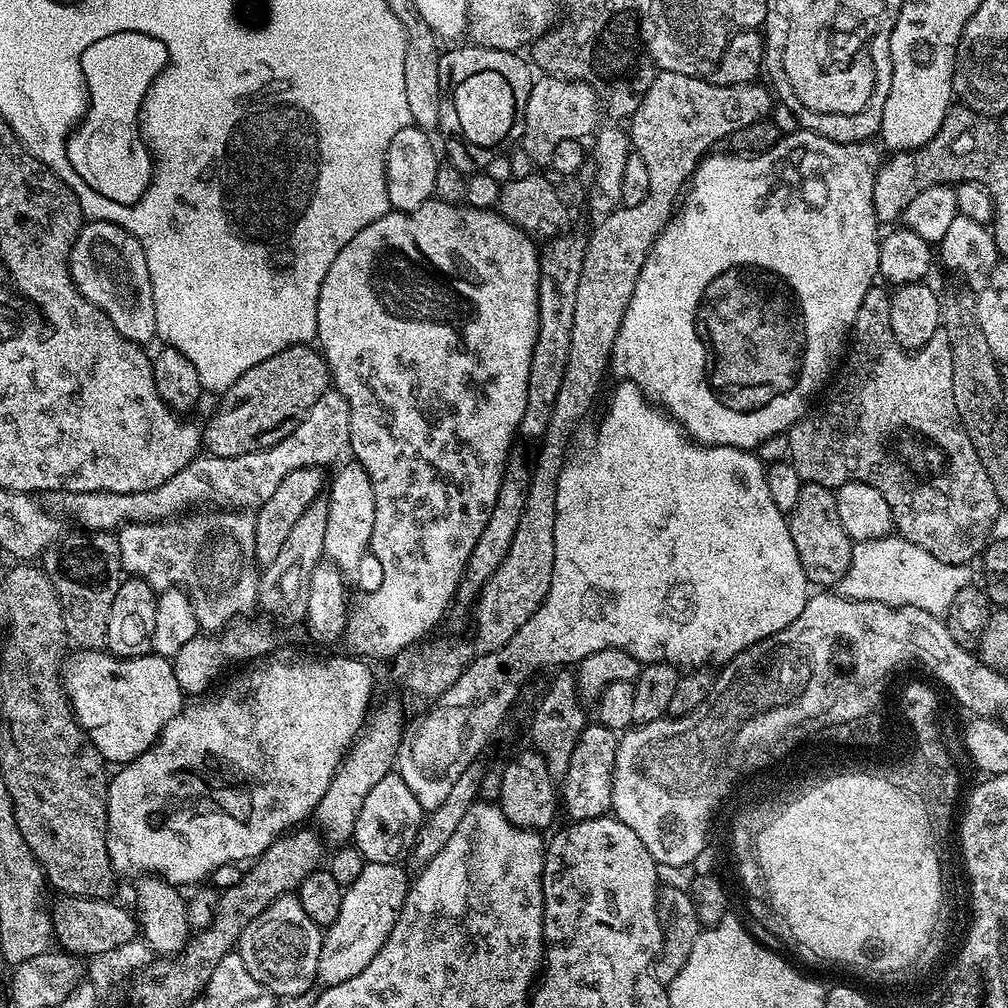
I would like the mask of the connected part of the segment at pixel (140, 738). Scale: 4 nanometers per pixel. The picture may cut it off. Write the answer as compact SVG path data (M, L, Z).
M76 650L76 653L74 652L63 665L62 679L64 691L68 693L68 701L72 703L72 713L76 716L76 721L83 726L90 742L94 742L94 746L104 755L109 765L123 766L138 759L141 754L151 750L153 744L164 733L164 728L180 713L180 709L185 707L186 695L179 688L173 661L167 656L157 654L114 656L107 650Z

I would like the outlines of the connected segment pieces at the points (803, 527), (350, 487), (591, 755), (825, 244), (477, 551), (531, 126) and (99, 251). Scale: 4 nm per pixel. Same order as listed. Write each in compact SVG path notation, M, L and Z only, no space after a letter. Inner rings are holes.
M805 484L802 494L798 494L798 506L794 506L788 516L788 529L790 538L794 538L794 550L798 550L809 585L839 585L840 579L850 570L854 542L838 518L835 491L821 484Z
M341 463L335 469L336 477L331 477L326 490L328 513L326 514L326 542L324 556L340 569L349 585L357 584L361 593L373 592L382 586L382 566L378 561L366 559L370 552L370 538L374 530L374 486L370 486L370 474L361 464ZM340 468L340 469L339 469ZM365 556L365 564L363 562Z
M585 723L578 746L574 746L574 754L570 754L570 766L566 766L566 774L558 792L563 811L564 808L568 811L569 821L589 820L612 812L612 759L616 753L617 739L617 733L605 724Z
M795 131L789 136L781 135L773 148L756 155L709 154L700 161L687 189L684 209L682 204L648 251L638 282L634 282L634 294L630 294L622 326L614 338L611 375L616 375L617 381L629 380L638 385L649 400L663 406L698 444L756 450L766 438L783 436L794 427L809 411L808 403L815 398L816 391L829 383L834 369L841 363L862 298L866 298L878 280L882 232L874 214L874 182L882 163L879 150L872 142L847 144L834 142L817 132Z
M516 458L509 459L508 467L504 470L502 486L498 490L498 502L494 502L494 510L486 522L486 530L482 530L482 538L474 546L470 558L464 567L464 577L460 579L460 589L456 591L456 600L459 603L471 605L480 593L483 584L487 582L499 564L506 558L514 541L515 531L518 530L519 519L524 512L524 503L528 496L528 483L530 479L529 469Z
M541 75L533 83L524 111L524 152L536 164L547 165L554 154L554 146L567 140L583 141L597 131L598 101L594 90L581 80L568 80L562 76Z
M88 220L76 236L68 268L77 290L94 307L106 313L118 334L141 346L147 345L147 340L157 339L154 298L146 254L138 238L130 235L121 224Z

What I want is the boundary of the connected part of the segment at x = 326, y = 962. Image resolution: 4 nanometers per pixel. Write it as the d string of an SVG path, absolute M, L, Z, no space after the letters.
M366 862L356 882L344 891L338 918L325 931L319 954L317 981L323 986L349 981L370 964L397 924L410 887L404 866Z

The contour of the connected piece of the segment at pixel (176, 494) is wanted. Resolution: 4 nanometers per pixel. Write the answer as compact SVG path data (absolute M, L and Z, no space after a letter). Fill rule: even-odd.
M329 390L318 398L318 402L314 402L314 406L310 406L310 414L306 414L306 418L302 418L302 422L298 422L298 426L294 426L282 442L266 450L230 458L197 455L186 467L178 470L170 482L152 492L65 492L62 500L65 510L73 512L90 532L112 532L129 522L150 524L153 520L171 520L197 506L215 506L220 510L259 510L286 474L303 468L335 465L341 459L339 456L349 451L349 442L350 406L340 392Z

